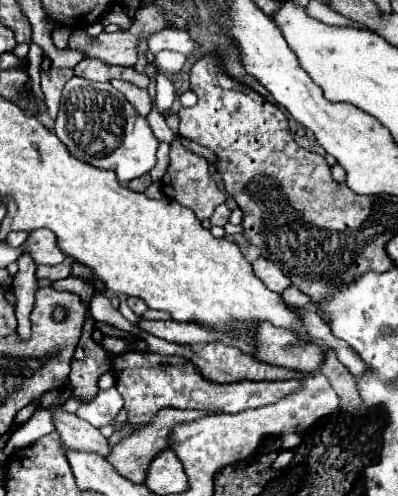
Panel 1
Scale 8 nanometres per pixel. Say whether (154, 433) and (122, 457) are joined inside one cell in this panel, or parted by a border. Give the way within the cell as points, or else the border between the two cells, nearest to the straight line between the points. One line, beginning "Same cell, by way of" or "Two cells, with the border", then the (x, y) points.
Same cell, by way of (137, 448)

